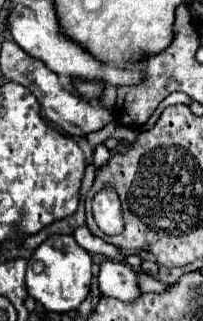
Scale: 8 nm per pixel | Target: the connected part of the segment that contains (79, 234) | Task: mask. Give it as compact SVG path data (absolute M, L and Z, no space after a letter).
M77 228L73 232L73 236L81 244L81 248L85 248L87 252L97 252L97 254L105 254L105 256L111 256L111 258L117 258L117 260L125 260L125 256L117 248L113 248L107 242L103 242L101 238L95 238L89 232L89 228Z

